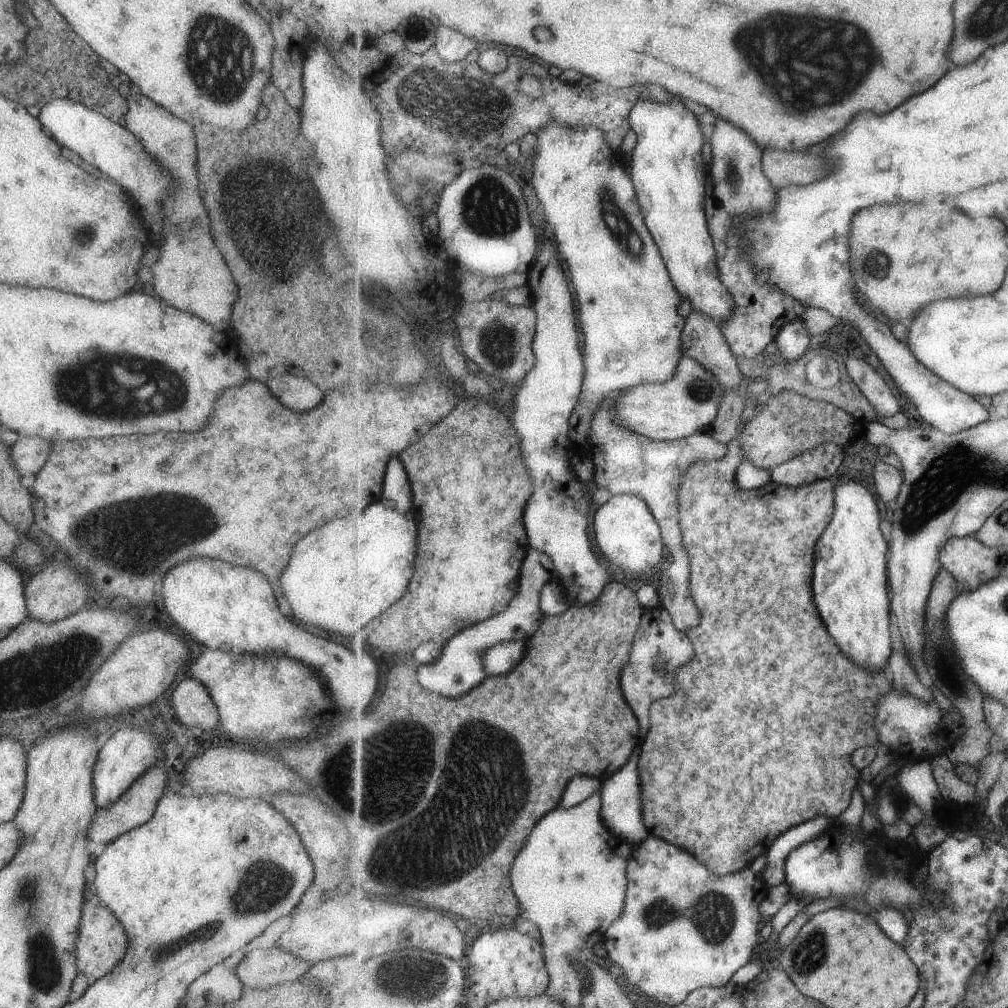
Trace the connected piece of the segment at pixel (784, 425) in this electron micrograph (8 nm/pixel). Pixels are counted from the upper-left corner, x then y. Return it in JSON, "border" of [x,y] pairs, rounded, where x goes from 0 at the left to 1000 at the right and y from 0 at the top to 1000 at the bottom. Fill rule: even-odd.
{"border":[[[777,386],[773,391],[763,395],[756,407],[745,410],[745,416],[735,430],[737,450],[751,464],[768,465],[817,441],[828,439],[836,443],[840,438],[857,433],[859,421],[860,418],[856,415],[848,414],[828,401],[809,398],[792,389]]]}

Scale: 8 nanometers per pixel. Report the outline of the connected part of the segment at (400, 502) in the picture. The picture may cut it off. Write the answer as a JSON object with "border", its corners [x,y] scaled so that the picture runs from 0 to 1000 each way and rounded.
{"border":[[[396,450],[390,451],[386,457],[386,464],[382,470],[382,482],[378,497],[390,501],[396,508],[410,504],[410,483],[404,464]]]}

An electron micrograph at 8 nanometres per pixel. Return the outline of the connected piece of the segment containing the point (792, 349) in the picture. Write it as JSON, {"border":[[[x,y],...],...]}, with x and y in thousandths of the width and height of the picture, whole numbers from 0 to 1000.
{"border":[[[795,316],[782,319],[771,333],[771,339],[774,345],[774,356],[781,359],[789,359],[793,357],[800,349],[803,348],[803,329],[799,327],[799,323],[795,321]]]}

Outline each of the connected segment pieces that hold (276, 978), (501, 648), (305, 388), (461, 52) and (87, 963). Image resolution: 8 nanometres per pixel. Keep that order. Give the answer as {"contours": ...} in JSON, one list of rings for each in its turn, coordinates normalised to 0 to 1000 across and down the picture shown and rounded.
{"contours":[[[[273,938],[263,942],[246,943],[234,959],[234,968],[241,978],[259,981],[299,971],[305,965],[305,960],[307,954]]],[[[523,635],[495,637],[483,645],[479,653],[484,671],[505,669],[521,653]]],[[[287,370],[281,373],[267,374],[263,379],[269,391],[285,405],[293,409],[303,409],[313,405],[320,395],[313,381],[303,374],[295,374]]],[[[436,25],[432,45],[434,52],[437,52],[441,60],[455,62],[469,53],[475,46],[475,42],[471,38],[461,36],[461,33],[455,32],[455,30]]],[[[88,894],[81,896],[79,913],[73,934],[73,956],[76,964],[98,971],[107,966],[119,954],[125,944],[125,930],[116,911],[99,897],[93,899]]]]}

